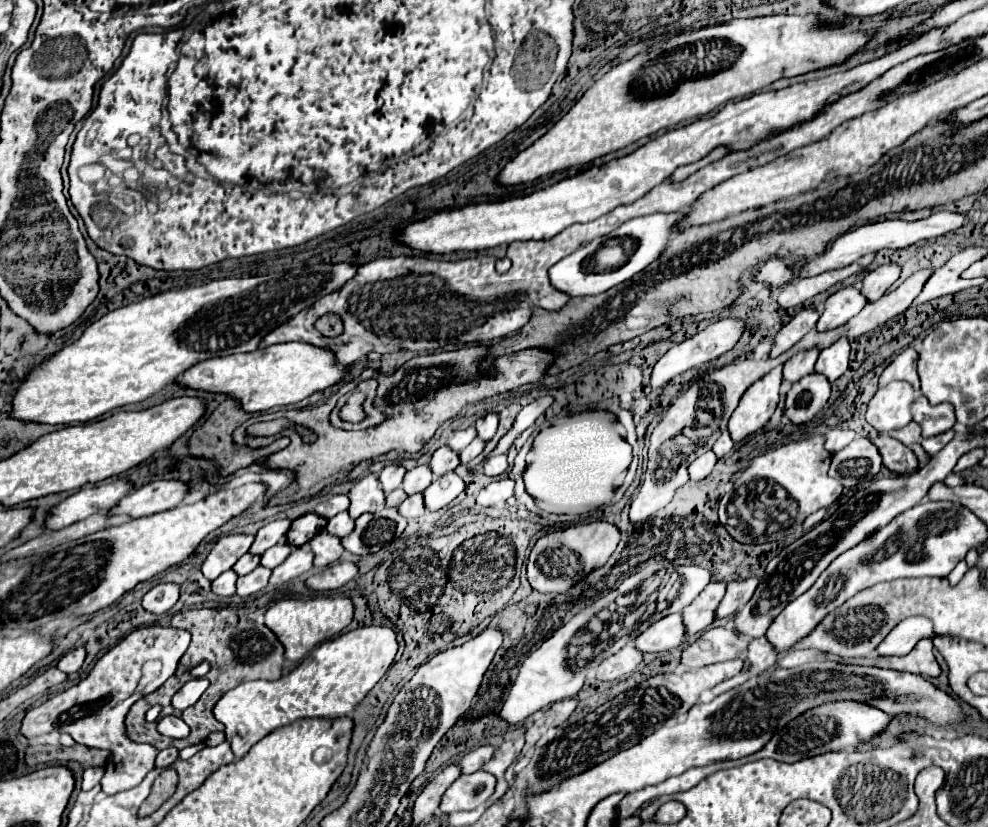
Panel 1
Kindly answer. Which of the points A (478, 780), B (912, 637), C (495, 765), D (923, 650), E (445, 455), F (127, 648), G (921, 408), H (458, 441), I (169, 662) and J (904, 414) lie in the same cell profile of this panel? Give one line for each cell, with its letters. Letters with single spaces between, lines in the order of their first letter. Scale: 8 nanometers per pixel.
A
B
C
D
E
F I
G
H
J

